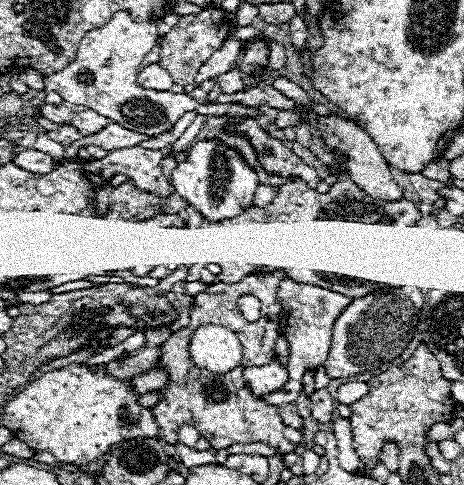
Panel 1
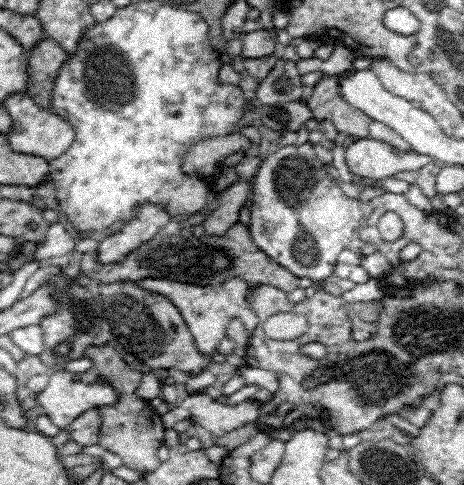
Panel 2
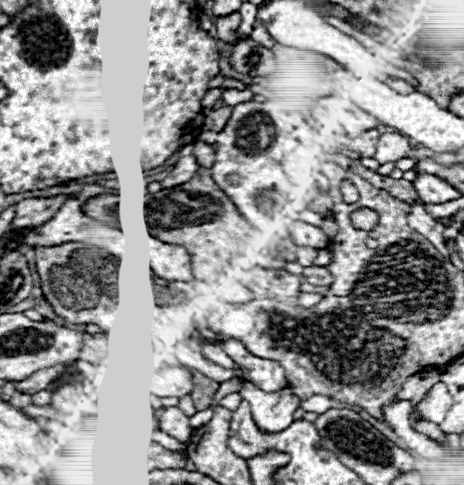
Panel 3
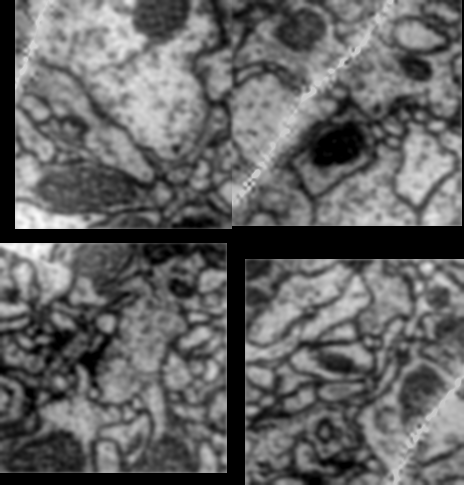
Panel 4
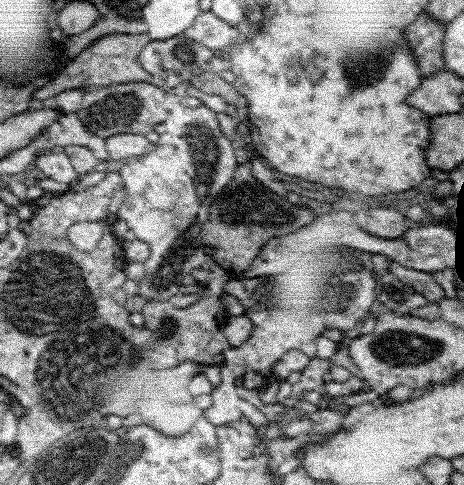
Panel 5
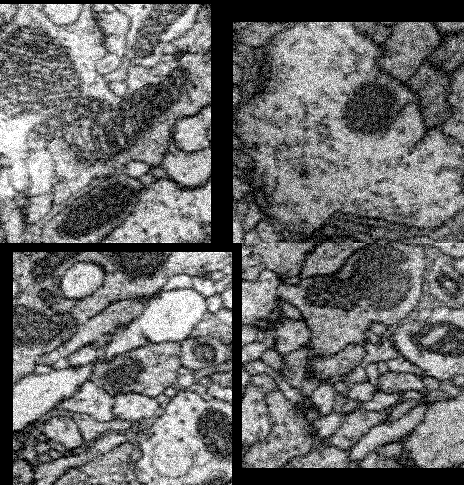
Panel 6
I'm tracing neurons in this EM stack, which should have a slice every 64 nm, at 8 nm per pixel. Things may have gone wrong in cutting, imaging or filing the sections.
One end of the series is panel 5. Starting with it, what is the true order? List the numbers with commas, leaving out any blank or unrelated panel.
5, 6, 3, 2, 4, 1

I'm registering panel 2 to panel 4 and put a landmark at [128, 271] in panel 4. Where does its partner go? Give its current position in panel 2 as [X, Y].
[108, 336]

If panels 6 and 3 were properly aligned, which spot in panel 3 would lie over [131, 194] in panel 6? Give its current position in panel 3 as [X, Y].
[329, 429]

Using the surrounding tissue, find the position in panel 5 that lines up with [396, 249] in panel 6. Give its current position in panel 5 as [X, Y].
[347, 256]

